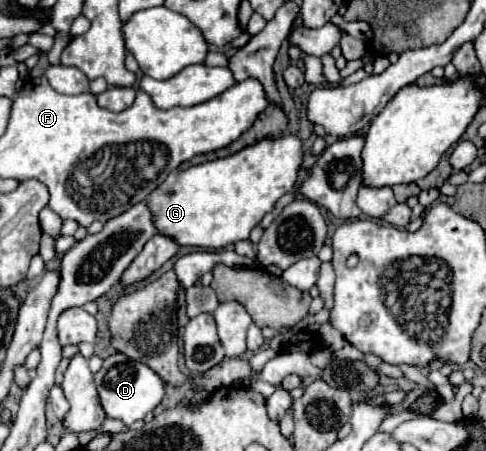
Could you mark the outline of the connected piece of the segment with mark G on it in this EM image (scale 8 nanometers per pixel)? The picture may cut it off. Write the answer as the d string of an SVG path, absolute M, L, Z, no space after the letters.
M284 135L280 139L262 139L260 143L244 147L244 151L224 159L194 165L184 171L172 171L166 181L160 183L160 187L156 187L146 199L146 205L152 213L152 223L160 235L174 239L182 247L224 249L226 245L248 239L250 231L262 221L268 211L272 211L276 199L294 189L298 169L302 165L302 153L302 141L296 135Z

